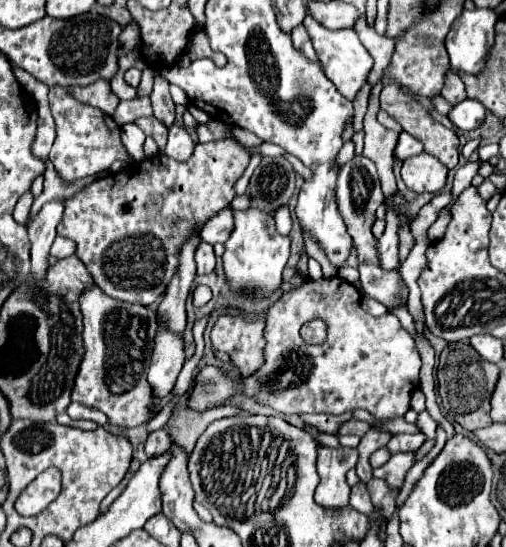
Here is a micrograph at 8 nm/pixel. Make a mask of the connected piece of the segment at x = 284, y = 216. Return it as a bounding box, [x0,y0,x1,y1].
[275,207,293,235]

